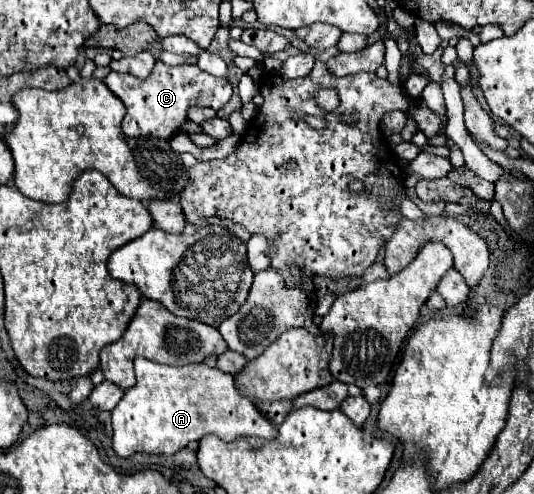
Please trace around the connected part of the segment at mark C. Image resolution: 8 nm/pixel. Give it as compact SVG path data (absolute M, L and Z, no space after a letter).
M156 60L156 66L148 80L138 80L132 74L110 72L104 78L104 84L126 106L122 130L130 138L154 136L154 138L168 140L180 130L180 124L186 120L190 106L196 104L196 106L208 106L208 108L220 110L232 96L232 86L228 84L228 80L206 74L198 66L190 66L190 64L168 66L162 60Z

